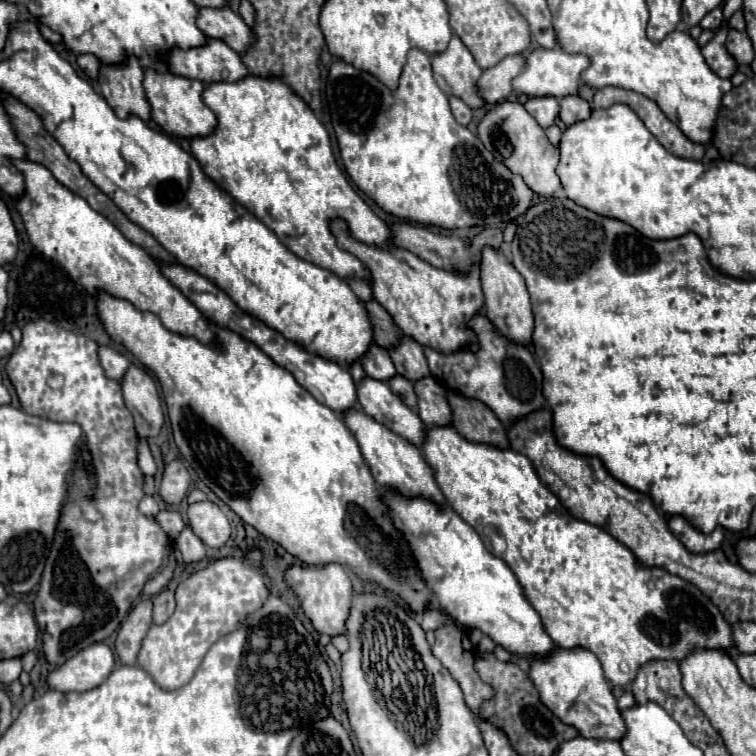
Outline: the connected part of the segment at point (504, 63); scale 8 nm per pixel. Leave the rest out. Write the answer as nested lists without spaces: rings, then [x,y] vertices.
[[[515,54],[515,56],[503,58],[497,66],[485,70],[481,80],[477,82],[477,88],[485,96],[487,104],[493,106],[507,100],[507,96],[513,90],[511,82],[515,76],[523,72],[523,68],[525,68],[525,58],[521,54]]]

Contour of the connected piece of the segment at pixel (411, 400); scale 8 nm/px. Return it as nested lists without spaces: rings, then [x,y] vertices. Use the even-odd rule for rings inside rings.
[[[395,376],[393,380],[389,380],[389,386],[411,410],[417,410],[417,394],[409,380],[405,380],[403,376]]]

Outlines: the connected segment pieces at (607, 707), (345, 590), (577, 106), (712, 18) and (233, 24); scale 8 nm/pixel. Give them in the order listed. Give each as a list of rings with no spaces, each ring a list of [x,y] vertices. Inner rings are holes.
[[[557,648],[547,658],[531,660],[529,678],[533,680],[535,688],[539,690],[541,702],[565,724],[575,726],[581,736],[585,738],[603,738],[603,740],[621,740],[627,734],[625,718],[617,706],[617,698],[603,674],[601,662],[597,656],[583,648],[563,650]],[[599,722],[601,726],[593,730],[593,724]]]
[[[329,564],[325,568],[309,568],[309,566],[291,566],[287,568],[287,584],[297,592],[301,598],[301,608],[309,616],[313,628],[319,634],[327,636],[345,636],[347,634],[347,620],[353,608],[353,582],[347,570],[339,564]]]
[[[565,96],[559,100],[559,106],[561,106],[559,118],[567,126],[573,124],[575,120],[585,120],[585,116],[589,116],[589,112],[591,112],[591,106],[579,96]]]
[[[715,8],[713,12],[709,12],[709,14],[699,22],[699,26],[701,26],[701,28],[717,30],[717,28],[721,26],[721,20],[723,20],[723,12],[721,12],[721,8]]]
[[[201,8],[197,16],[197,26],[209,38],[223,40],[229,48],[233,48],[241,56],[249,50],[249,46],[255,44],[255,36],[251,28],[231,8],[219,8],[219,10]]]

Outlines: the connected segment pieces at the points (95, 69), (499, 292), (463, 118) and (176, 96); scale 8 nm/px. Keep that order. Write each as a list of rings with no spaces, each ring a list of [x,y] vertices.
[[[85,54],[85,56],[77,56],[77,64],[79,64],[79,68],[85,72],[85,76],[89,76],[89,78],[97,78],[99,76],[99,60],[95,58],[95,56],[91,56],[91,54]]]
[[[485,248],[481,264],[481,284],[485,292],[485,316],[495,326],[495,330],[519,346],[529,346],[533,336],[533,312],[529,292],[521,274],[511,264],[507,264],[501,252]]]
[[[451,96],[451,98],[449,98],[449,104],[451,104],[451,112],[453,112],[455,120],[457,120],[459,124],[467,126],[467,124],[471,122],[471,108],[469,108],[461,98],[457,98],[457,96]]]
[[[145,70],[145,80],[143,80],[149,104],[151,104],[151,118],[171,136],[177,138],[201,138],[209,136],[215,126],[217,126],[217,116],[213,110],[209,110],[203,104],[203,82],[199,80],[189,80],[177,74],[159,74],[153,70]]]

